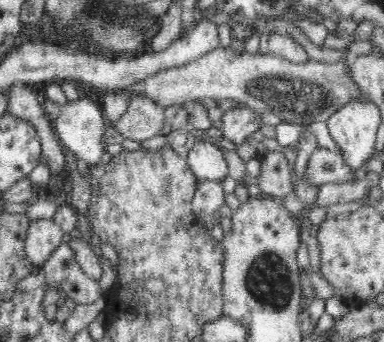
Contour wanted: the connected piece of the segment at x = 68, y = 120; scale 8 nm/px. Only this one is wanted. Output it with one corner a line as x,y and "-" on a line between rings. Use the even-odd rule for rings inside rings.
88,98
66,101
53,121
61,145
68,147
81,165
95,165
103,157
103,135
108,120
97,102

